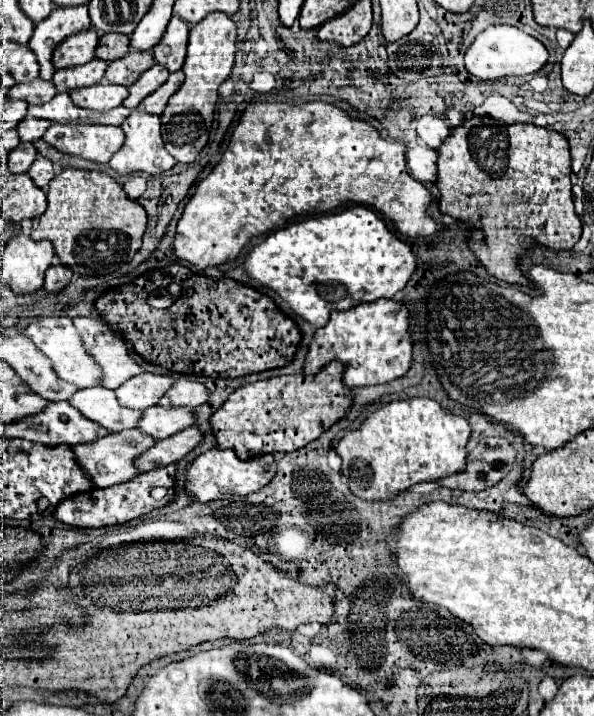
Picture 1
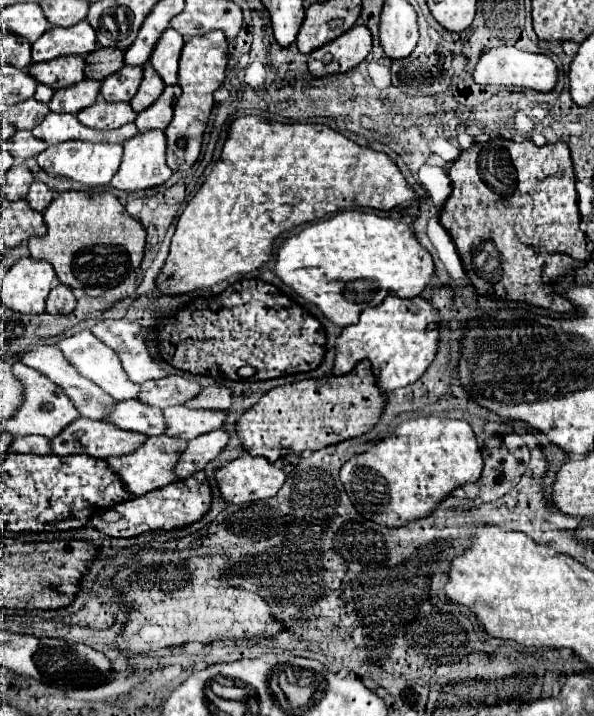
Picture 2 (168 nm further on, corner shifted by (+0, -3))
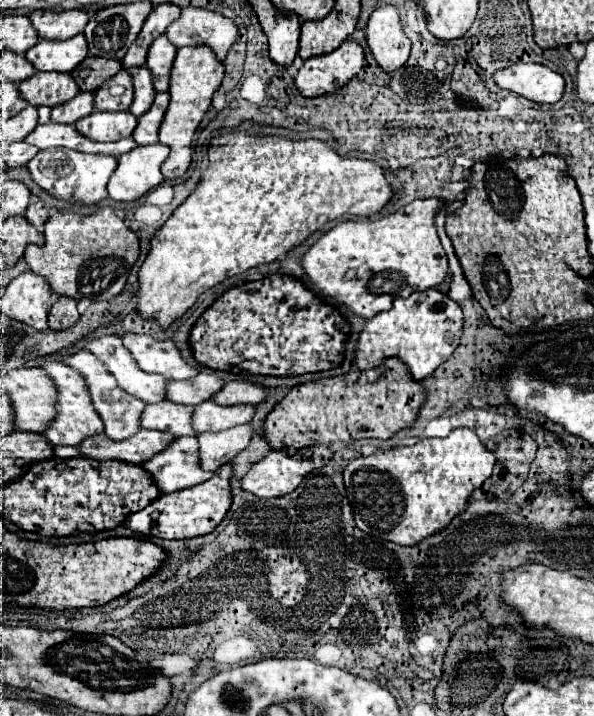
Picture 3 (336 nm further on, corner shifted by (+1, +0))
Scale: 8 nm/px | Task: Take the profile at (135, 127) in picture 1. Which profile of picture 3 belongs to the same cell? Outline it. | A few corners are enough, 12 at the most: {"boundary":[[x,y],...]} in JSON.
{"boundary":[[137,146],[119,156],[107,184],[117,202],[133,202],[165,180],[169,148]]}

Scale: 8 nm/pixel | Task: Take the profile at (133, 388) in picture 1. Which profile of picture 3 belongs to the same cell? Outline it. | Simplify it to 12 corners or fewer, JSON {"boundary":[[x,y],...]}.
{"boundary":[[201,372],[169,382],[167,398],[181,404],[211,400],[225,380]]}

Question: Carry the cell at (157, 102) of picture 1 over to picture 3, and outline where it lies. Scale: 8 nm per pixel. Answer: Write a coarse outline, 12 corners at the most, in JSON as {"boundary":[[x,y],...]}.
{"boundary":[[159,92],[149,112],[139,118],[133,140],[139,146],[155,144],[169,94]]}

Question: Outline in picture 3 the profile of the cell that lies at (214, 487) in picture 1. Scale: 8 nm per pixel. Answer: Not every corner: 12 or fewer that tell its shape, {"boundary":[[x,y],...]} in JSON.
{"boundary":[[325,444],[293,456],[273,450],[251,466],[243,490],[259,498],[291,494],[323,468]]}

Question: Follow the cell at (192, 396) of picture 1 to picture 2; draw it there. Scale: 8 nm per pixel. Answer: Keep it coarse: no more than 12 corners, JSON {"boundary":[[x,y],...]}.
{"boundary":[[202,389],[186,403],[192,409],[222,409],[232,405],[230,389]]}

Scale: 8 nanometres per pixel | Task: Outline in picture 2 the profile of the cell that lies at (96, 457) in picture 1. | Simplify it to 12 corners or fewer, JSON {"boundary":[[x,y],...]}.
{"boundary":[[152,435],[136,451],[106,457],[130,495],[176,481],[186,441]]}

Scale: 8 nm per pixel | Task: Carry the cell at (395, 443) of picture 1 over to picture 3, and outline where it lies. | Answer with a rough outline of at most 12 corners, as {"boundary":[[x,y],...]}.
{"boundary":[[469,428],[355,458],[355,524],[415,546],[497,456]]}

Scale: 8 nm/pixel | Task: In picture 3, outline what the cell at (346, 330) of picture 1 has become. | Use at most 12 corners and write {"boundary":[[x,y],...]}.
{"boundary":[[395,298],[357,342],[357,368],[395,356],[423,380],[455,352],[461,306]]}

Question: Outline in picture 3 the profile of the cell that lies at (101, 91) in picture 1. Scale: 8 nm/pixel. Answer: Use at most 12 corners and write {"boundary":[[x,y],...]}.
{"boundary":[[93,112],[77,132],[95,142],[133,134],[131,112]]}

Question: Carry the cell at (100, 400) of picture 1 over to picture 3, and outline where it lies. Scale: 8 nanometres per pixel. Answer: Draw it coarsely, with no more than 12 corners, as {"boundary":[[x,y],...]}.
{"boundary":[[169,400],[147,404],[143,428],[197,436],[195,406]]}

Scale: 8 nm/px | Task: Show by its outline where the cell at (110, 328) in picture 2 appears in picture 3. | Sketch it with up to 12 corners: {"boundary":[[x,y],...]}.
{"boundary":[[123,334],[145,372],[189,380],[199,370],[181,358],[173,340]]}

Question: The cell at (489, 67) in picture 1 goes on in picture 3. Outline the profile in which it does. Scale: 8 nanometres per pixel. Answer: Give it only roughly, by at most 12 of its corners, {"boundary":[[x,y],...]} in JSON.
{"boundary":[[519,62],[495,72],[501,88],[537,104],[555,104],[563,76]]}

